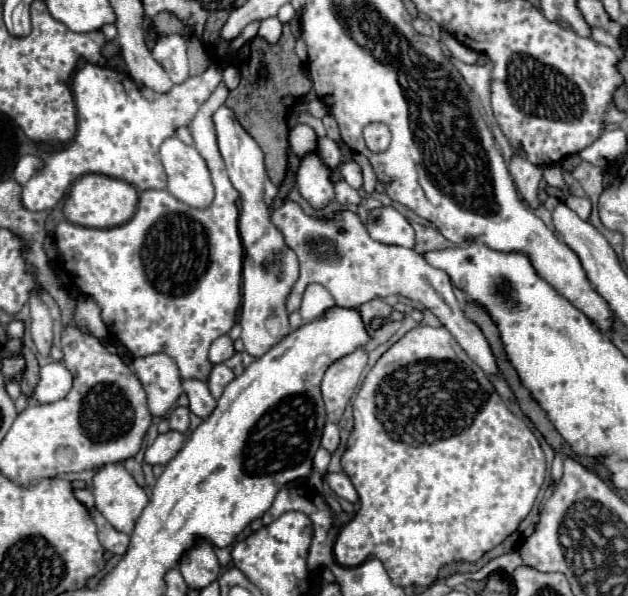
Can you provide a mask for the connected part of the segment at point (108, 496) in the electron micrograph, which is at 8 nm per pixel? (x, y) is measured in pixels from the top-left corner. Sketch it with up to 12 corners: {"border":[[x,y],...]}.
{"border":[[121,463],[97,471],[95,507],[131,535],[149,503]]}

